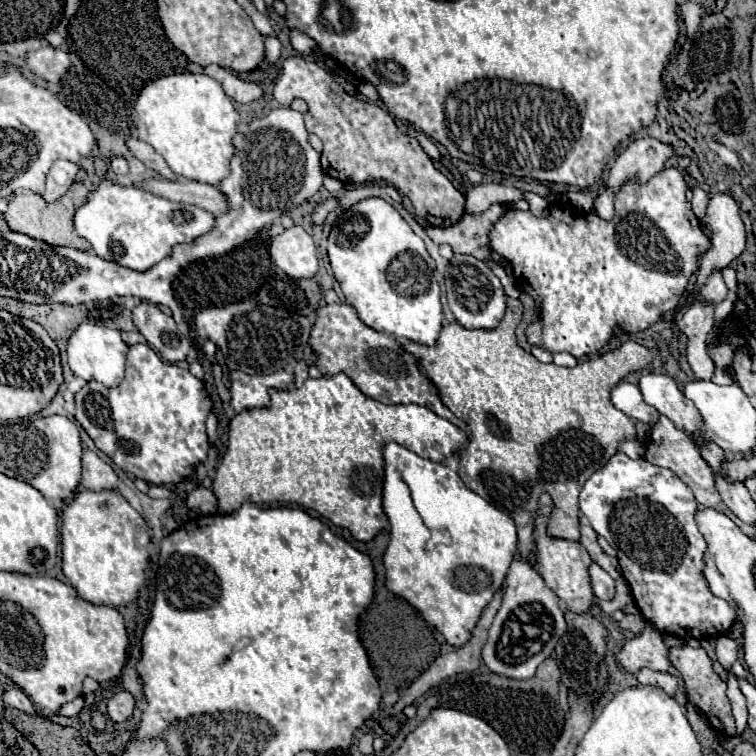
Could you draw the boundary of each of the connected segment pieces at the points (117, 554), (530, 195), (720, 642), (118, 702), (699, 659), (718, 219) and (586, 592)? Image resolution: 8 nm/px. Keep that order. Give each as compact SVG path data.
M76 490L72 502L60 514L60 536L62 536L62 572L70 580L70 584L78 590L78 594L92 604L106 606L122 606L136 600L138 590L142 588L146 576L144 570L148 566L148 526L144 518L128 504L128 500L118 490Z
M524 192L524 200L528 202L530 212L532 212L534 216L546 216L546 212L548 212L548 202L546 202L544 198L540 198L540 196L534 194L534 192Z
M722 634L716 640L716 656L718 656L718 662L724 668L728 668L728 666L732 666L736 662L740 642L742 642L742 638L730 638L728 634Z
M116 692L116 694L112 694L112 696L108 698L106 708L108 708L110 720L114 720L114 722L124 722L124 720L128 720L128 718L132 716L134 698L132 698L132 694L128 694L128 692Z
M672 646L668 650L668 658L672 666L682 674L684 686L686 686L686 696L688 700L708 718L708 722L720 732L720 734L734 734L734 724L732 724L732 708L726 696L726 682L714 674L712 662L706 654L704 648L692 648L692 646Z
M708 194L708 210L706 210L704 220L702 220L702 230L704 230L704 236L708 238L708 242L710 242L710 248L702 256L702 268L700 268L694 292L706 282L706 278L710 276L710 272L714 268L728 266L744 250L744 242L746 242L744 222L740 218L740 208L738 208L738 204L734 202L734 198L730 194Z
M542 494L540 498L540 510L538 510L538 518L536 518L536 552L538 552L538 570L540 576L544 578L546 586L560 598L562 606L566 610L570 610L572 614L584 614L590 610L590 606L598 606L608 614L616 610L622 610L627 604L626 602L612 602L602 603L594 596L594 592L590 590L590 582L588 582L588 566L592 562L592 558L588 556L588 552L580 546L580 542L570 542L570 540L560 540L560 538L552 538L546 534L544 524L546 518L550 514L552 508L552 500L548 494Z

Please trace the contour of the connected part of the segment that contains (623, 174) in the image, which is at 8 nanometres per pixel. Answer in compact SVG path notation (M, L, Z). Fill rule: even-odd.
M640 138L634 140L614 162L606 180L606 192L596 198L594 206L598 214L606 220L612 218L614 206L612 198L624 180L648 182L654 174L658 174L668 158L676 156L676 148L664 144L656 138Z

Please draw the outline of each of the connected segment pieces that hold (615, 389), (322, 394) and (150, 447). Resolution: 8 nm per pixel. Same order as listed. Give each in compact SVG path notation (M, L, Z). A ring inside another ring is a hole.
M620 380L616 386L612 386L610 400L612 400L612 404L618 410L622 410L626 416L630 416L636 422L654 424L658 420L658 410L652 408L652 406L648 406L642 400L640 388L634 386L634 384L630 384L630 382L626 382L626 380Z
M322 376L308 378L302 388L270 390L270 406L242 410L230 420L228 448L216 468L212 480L212 492L218 498L218 512L234 512L244 502L275 506L284 503L297 504L316 510L320 516L336 526L348 528L356 540L372 540L386 524L382 510L382 448L388 442L396 442L410 448L422 458L442 462L458 452L466 442L466 432L436 416L432 410L418 404L382 404L362 394L358 386L346 376Z
M136 344L128 352L126 360L126 378L116 388L106 388L104 384L90 380L76 394L76 422L86 430L94 440L96 448L102 450L118 468L124 472L156 486L178 484L192 474L192 470L206 460L208 436L206 436L206 416L212 408L208 392L196 376L188 370L178 368L176 364L162 362L160 356L148 344Z

